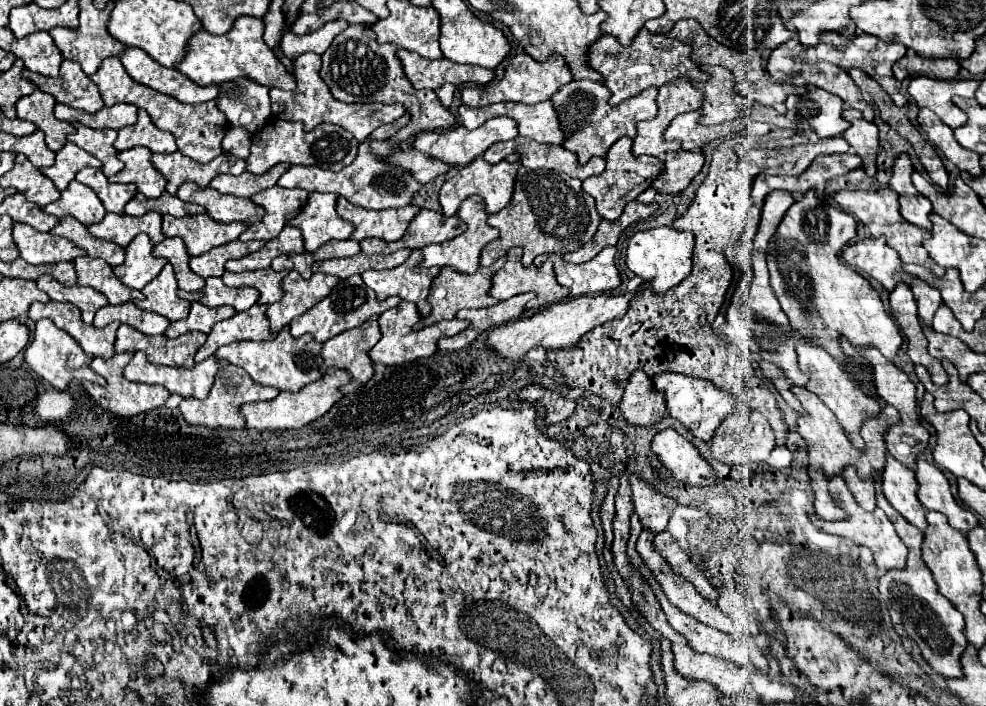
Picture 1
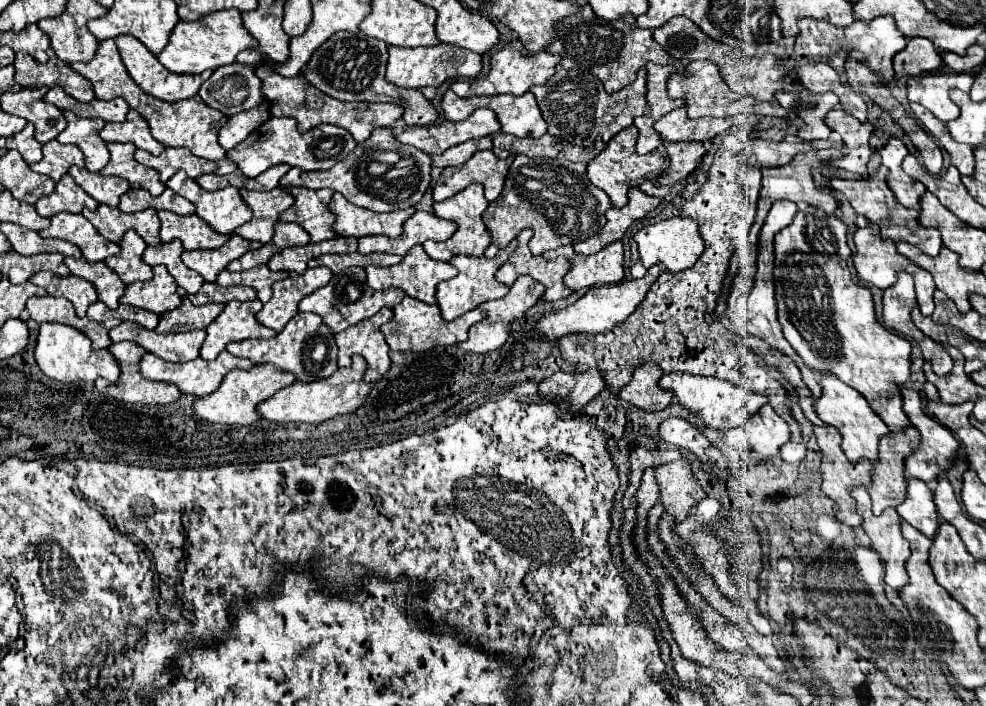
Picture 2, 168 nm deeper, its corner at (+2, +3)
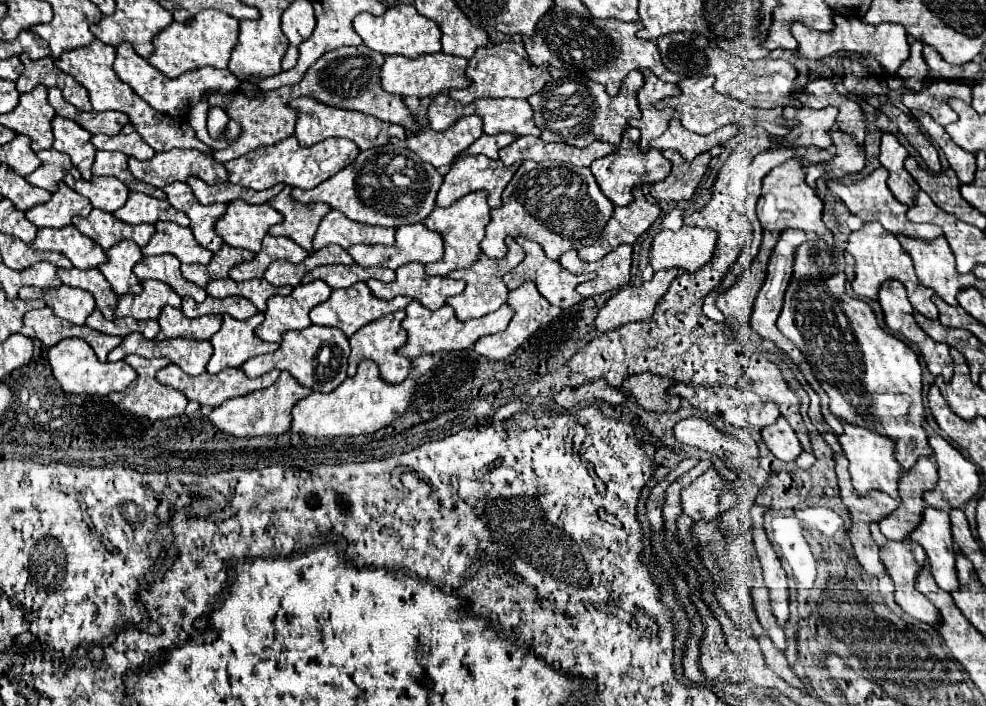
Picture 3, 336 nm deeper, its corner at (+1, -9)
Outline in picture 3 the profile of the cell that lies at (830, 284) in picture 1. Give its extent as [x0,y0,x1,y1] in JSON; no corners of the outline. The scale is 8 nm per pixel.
[777,240,933,470]

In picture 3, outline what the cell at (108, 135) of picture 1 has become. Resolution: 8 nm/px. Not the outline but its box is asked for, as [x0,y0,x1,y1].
[51,116,97,180]

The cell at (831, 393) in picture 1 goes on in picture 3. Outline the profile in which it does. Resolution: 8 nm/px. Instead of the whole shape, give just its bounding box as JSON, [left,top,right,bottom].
[839,426,901,500]

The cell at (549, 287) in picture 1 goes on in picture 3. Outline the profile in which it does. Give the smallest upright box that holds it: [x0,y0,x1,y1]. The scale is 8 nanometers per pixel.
[503,236,595,310]

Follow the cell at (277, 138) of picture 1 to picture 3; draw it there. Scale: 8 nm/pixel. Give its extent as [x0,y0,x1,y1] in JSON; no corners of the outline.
[225,136,359,190]

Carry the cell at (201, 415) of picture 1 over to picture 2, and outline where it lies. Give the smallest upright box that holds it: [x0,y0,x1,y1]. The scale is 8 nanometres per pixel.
[192,364,294,426]

